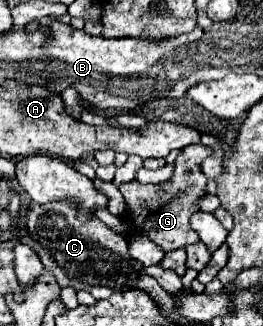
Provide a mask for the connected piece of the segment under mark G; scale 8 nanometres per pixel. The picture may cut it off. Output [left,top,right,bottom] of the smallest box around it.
[121,144,211,252]

